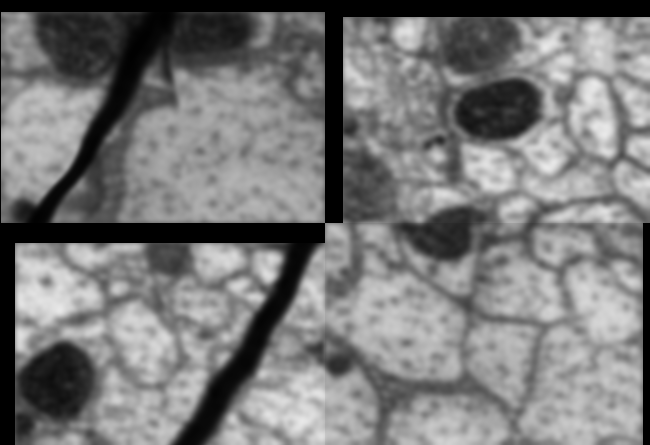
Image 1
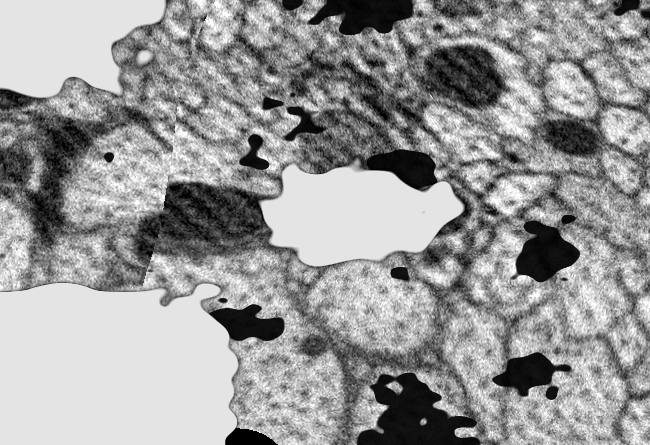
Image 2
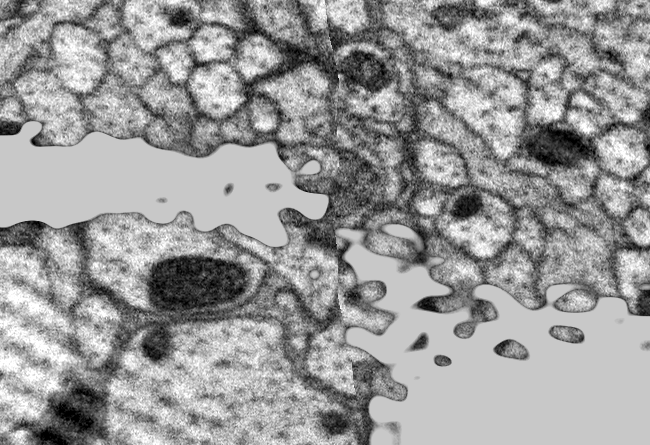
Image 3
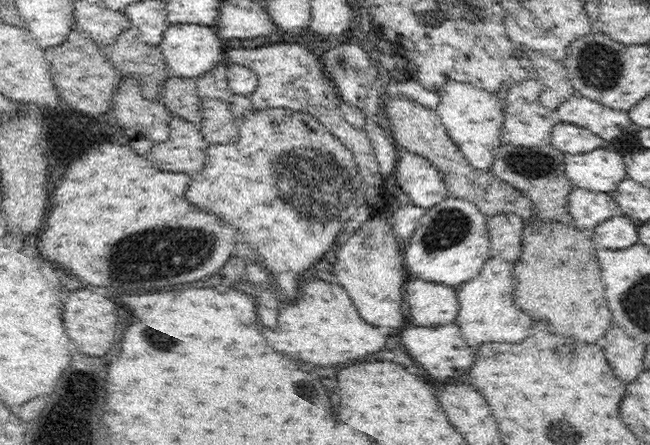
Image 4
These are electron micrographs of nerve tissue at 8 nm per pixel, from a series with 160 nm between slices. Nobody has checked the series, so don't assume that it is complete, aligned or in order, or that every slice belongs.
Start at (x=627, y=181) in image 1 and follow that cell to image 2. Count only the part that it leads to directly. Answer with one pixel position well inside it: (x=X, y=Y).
(x=625, y=171)

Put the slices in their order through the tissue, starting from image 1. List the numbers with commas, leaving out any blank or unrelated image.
1, 2, 3, 4

